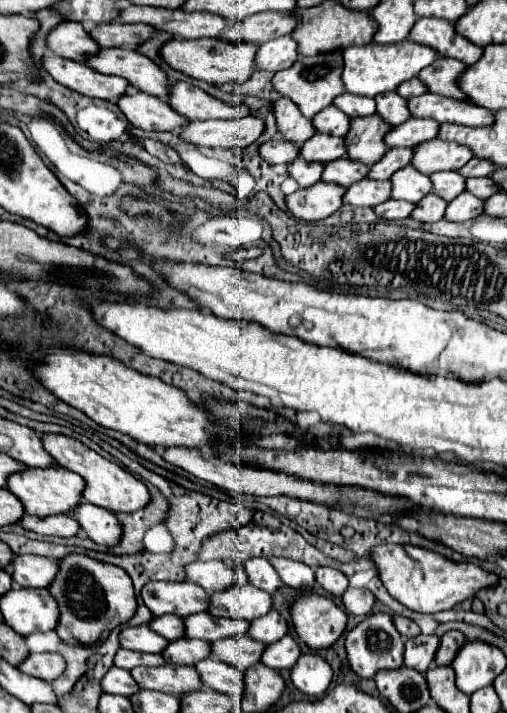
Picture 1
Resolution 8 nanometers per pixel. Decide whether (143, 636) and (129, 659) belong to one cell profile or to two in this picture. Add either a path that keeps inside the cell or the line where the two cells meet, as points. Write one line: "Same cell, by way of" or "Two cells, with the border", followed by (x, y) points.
Two cells, with the border (120, 647), (126, 648), (127, 650), (134, 650), (135, 652), (142, 652), (145, 654), (162, 654)

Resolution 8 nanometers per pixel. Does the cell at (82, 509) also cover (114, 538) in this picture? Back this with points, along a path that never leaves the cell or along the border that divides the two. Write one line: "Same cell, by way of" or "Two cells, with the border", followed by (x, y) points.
Same cell, by way of (99, 524), (105, 532)

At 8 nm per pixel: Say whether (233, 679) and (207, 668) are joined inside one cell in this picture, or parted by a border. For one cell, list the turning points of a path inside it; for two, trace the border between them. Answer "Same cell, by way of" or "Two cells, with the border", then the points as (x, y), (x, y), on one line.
Same cell, by way of (221, 670)

